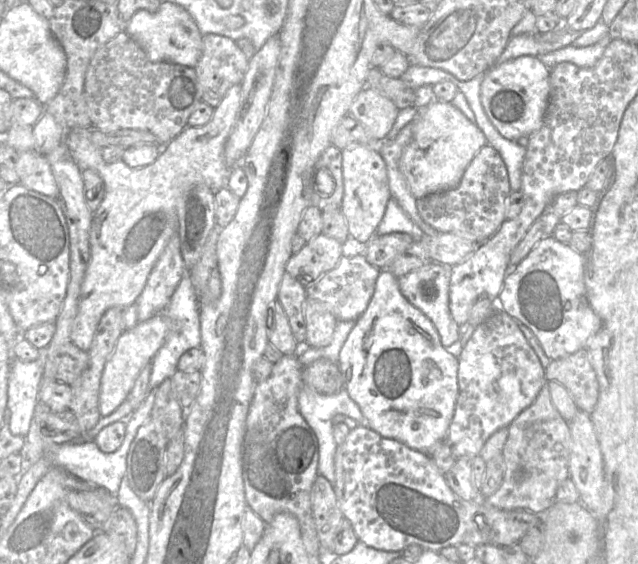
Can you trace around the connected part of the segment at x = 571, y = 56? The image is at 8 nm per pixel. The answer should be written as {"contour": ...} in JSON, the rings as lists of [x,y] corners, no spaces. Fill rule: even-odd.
{"contour":[[[608,33],[593,45],[586,47],[574,47],[569,45],[536,57],[550,69],[561,62],[570,62],[578,67],[589,68],[594,66],[602,57],[611,40],[610,34]]]}

